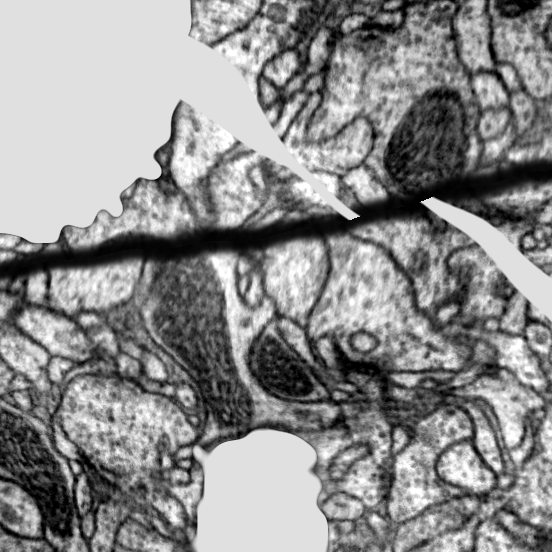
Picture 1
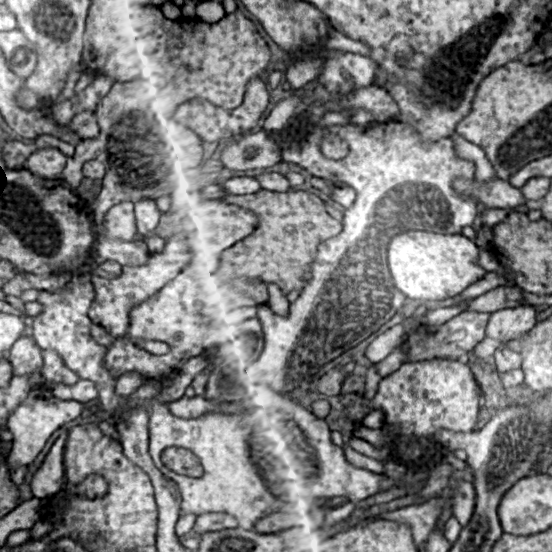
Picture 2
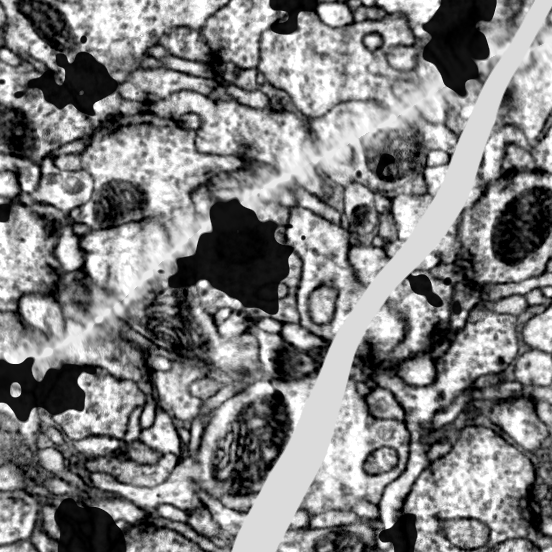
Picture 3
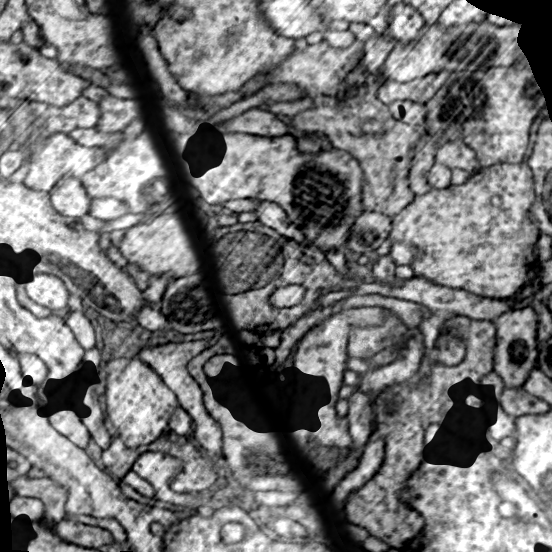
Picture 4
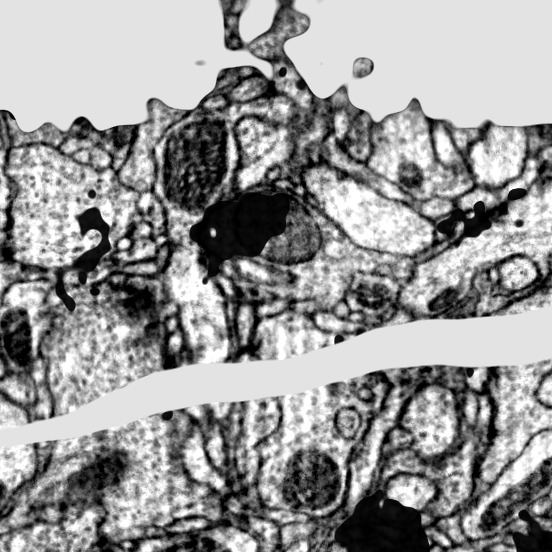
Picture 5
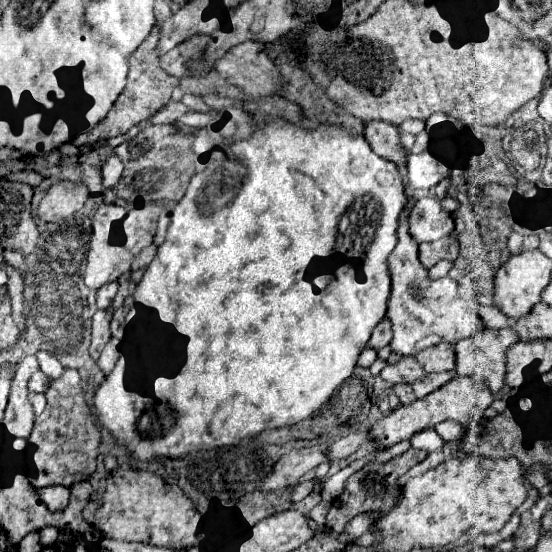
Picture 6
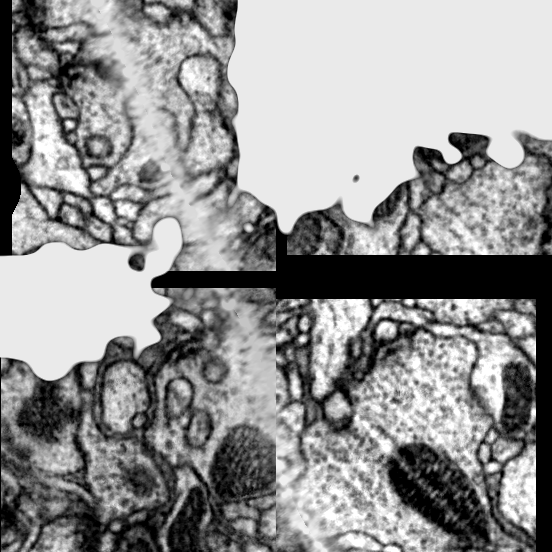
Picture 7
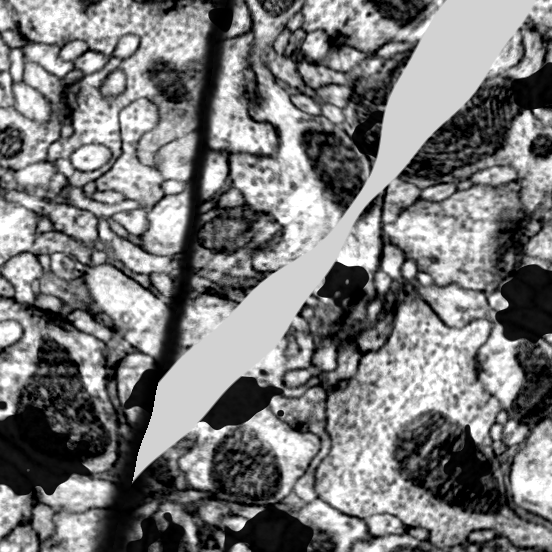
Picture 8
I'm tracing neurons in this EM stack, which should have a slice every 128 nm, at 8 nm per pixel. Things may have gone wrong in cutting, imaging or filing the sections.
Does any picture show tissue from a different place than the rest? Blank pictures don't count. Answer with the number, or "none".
6

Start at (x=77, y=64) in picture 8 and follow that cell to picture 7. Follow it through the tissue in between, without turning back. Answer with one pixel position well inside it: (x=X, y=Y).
(x=97, y=50)

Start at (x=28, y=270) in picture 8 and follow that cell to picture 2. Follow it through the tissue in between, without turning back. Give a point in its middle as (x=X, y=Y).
(x=511, y=324)

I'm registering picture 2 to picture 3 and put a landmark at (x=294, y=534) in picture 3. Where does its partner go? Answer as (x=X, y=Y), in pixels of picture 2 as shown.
(x=269, y=532)

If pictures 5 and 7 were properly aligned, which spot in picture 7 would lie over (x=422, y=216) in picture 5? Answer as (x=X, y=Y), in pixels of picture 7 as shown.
(x=133, y=215)

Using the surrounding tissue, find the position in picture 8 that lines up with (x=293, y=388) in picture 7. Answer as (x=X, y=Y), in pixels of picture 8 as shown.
(x=313, y=368)

